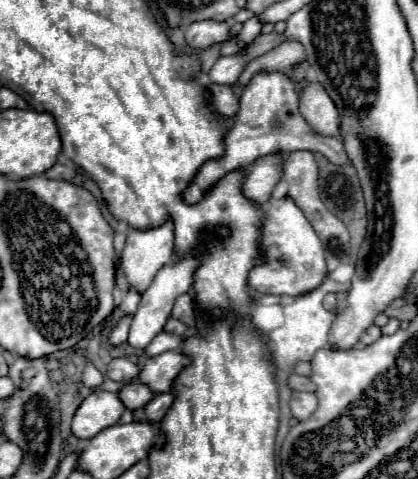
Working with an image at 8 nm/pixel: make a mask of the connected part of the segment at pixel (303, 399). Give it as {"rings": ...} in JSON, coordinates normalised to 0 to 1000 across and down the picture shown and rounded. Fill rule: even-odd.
{"rings":[[[703,820],[699,833],[694,833],[694,854],[699,854],[699,866],[713,875],[713,879],[727,879],[737,875],[761,850],[761,833],[751,820]]]}

